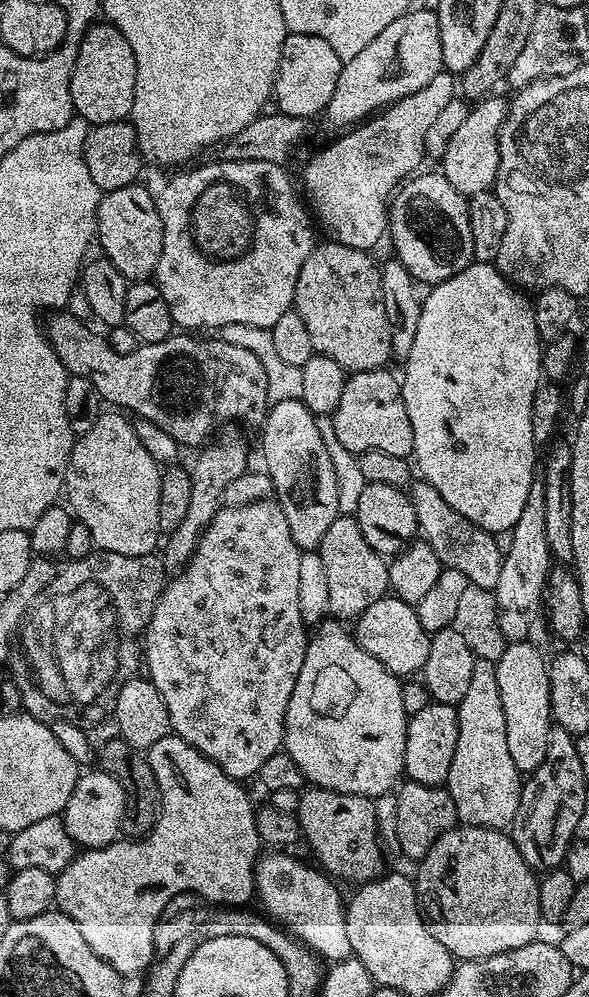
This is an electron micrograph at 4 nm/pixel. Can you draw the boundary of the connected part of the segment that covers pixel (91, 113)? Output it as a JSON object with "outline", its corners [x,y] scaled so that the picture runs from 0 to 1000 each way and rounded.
{"outline":[[[160,22],[139,38],[119,78],[119,98],[127,115],[139,117],[151,126],[217,120],[228,106],[229,85],[231,63],[221,42],[214,42],[194,24]]]}

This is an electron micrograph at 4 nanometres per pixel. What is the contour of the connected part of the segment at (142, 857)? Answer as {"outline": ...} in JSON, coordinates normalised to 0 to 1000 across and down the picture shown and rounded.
{"outline":[[[287,736],[282,740],[261,744],[261,748],[255,748],[248,752],[248,759],[253,768],[260,770],[261,778],[267,780],[268,792],[272,793],[270,818],[258,834],[243,842],[205,841],[177,851],[138,854],[124,859],[122,864],[93,880],[93,910],[100,914],[112,916],[127,925],[132,933],[139,933],[139,941],[146,941],[146,945],[153,945],[153,953],[160,953],[160,957],[166,957],[166,961],[178,963],[190,972],[204,976],[205,980],[243,976],[251,968],[258,966],[263,953],[263,929],[287,914],[289,909],[285,909],[285,906],[297,899],[306,899],[311,895],[334,895],[341,899],[338,901],[341,904],[360,909],[419,908],[423,906],[419,903],[430,902],[435,893],[435,865],[445,855],[445,848],[435,831],[435,810],[424,804],[424,800],[419,799],[419,792],[409,783],[399,782],[390,776],[379,774],[368,766],[357,764],[357,760],[350,760],[336,752],[329,752],[329,748],[323,748],[323,744],[316,744],[307,738],[297,736]]]}

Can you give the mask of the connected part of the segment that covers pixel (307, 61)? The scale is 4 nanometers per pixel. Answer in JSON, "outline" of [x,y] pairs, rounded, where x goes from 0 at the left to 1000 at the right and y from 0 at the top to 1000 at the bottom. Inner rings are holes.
{"outline":[[[491,34],[482,39],[475,65],[469,71],[465,104],[470,109],[494,116],[531,118],[555,109],[560,98],[574,86],[579,60],[560,43],[526,34]]]}

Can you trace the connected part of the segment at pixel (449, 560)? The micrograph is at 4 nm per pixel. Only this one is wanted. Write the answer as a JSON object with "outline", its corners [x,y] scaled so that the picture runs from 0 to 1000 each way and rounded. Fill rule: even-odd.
{"outline":[[[716,479],[698,482],[696,496],[711,537],[727,545],[730,552],[744,556],[744,564],[754,570],[778,572],[788,576],[796,586],[827,592],[840,591],[846,576],[852,576],[856,563],[842,538],[818,532],[805,524],[784,520],[784,516],[766,510],[750,499],[750,495],[744,495],[744,491],[737,491],[737,487],[730,487],[730,483]]]}

